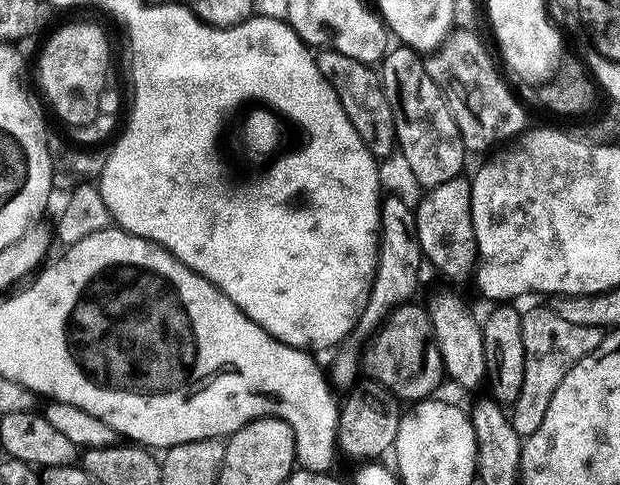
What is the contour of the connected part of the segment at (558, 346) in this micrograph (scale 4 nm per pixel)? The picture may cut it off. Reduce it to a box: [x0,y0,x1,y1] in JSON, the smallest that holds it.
[511,307,603,439]

